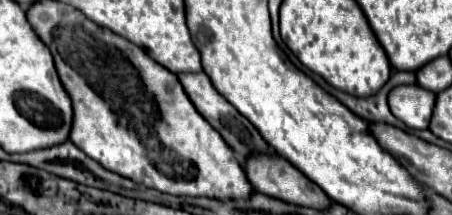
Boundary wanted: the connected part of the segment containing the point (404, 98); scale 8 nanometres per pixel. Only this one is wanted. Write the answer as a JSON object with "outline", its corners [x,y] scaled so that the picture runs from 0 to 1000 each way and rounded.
{"outline":[[[885,395],[863,423],[858,488],[898,591],[947,600],[965,488],[965,442],[956,423],[929,414],[929,395]]]}

